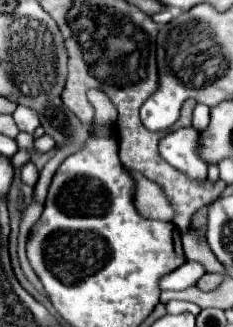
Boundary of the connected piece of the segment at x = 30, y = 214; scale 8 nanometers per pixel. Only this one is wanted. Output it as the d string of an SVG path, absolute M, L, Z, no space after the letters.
M35 201L23 211L21 231L19 231L19 249L25 249L27 239L29 239L29 231L31 231L31 227L33 227L33 223L41 217L41 211L43 211L43 205L39 205L39 203L35 203Z

